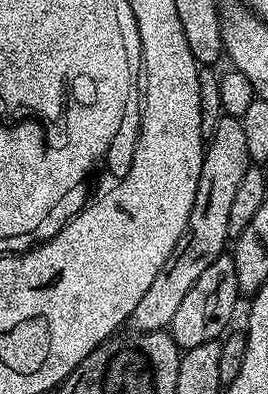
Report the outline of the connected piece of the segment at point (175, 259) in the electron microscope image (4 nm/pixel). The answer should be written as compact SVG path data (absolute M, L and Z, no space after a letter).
M221 116L218 127L214 127L214 139L206 143L202 175L198 179L198 195L194 195L194 207L190 211L190 219L186 223L186 231L178 239L170 259L158 271L154 283L142 295L138 307L134 307L130 318L133 330L142 333L164 331L171 326L174 311L182 304L183 297L194 287L198 275L214 263L225 252L224 244L230 241L228 236L228 216L234 204L234 191L238 191L238 183L242 183L242 175L250 167L250 158L246 151L246 134L242 131L242 123L238 117Z

